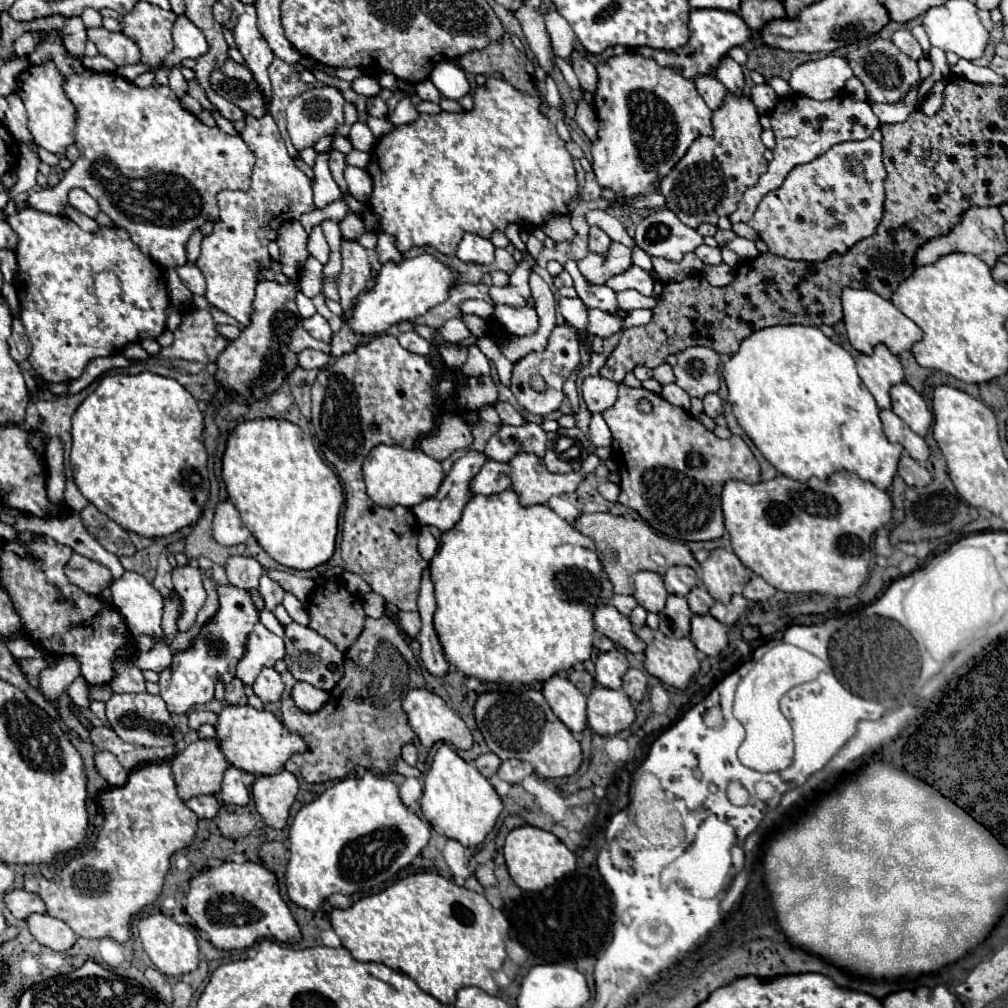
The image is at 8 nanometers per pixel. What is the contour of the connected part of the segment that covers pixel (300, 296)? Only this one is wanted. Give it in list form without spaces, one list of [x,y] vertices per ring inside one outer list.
[[[301,291],[297,293],[295,302],[299,310],[299,316],[302,317],[301,319],[307,319],[316,313],[312,300],[306,297]]]

